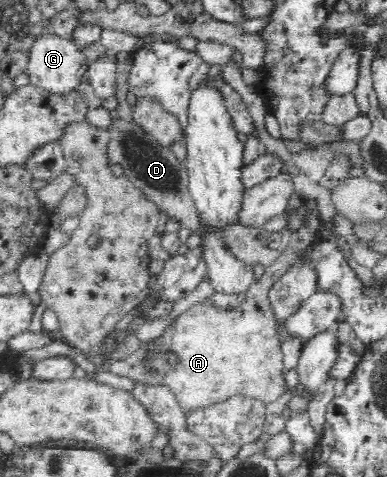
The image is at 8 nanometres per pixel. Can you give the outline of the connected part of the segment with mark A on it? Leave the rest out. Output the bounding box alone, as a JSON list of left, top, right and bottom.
[104,228,315,413]

